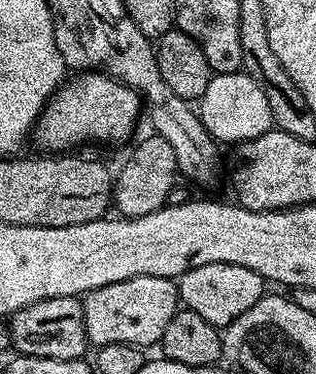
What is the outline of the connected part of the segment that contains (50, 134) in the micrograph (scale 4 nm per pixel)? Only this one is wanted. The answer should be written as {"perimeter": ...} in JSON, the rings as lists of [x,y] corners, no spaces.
{"perimeter":[[[82,71],[72,77],[58,86],[34,124],[32,137],[38,140],[39,150],[74,151],[85,141],[128,140],[138,125],[138,112],[144,109],[137,91],[101,71]]]}

